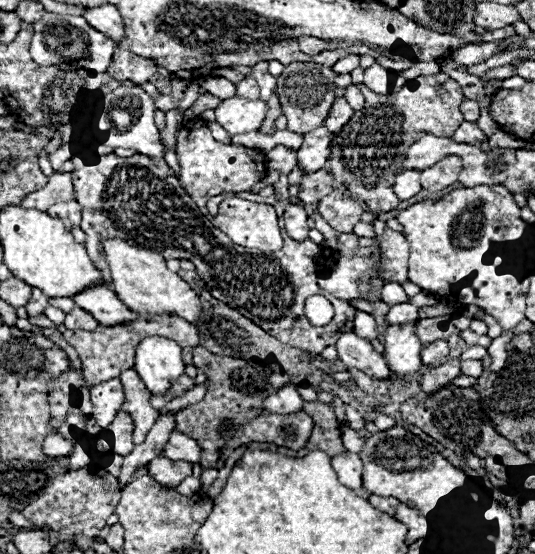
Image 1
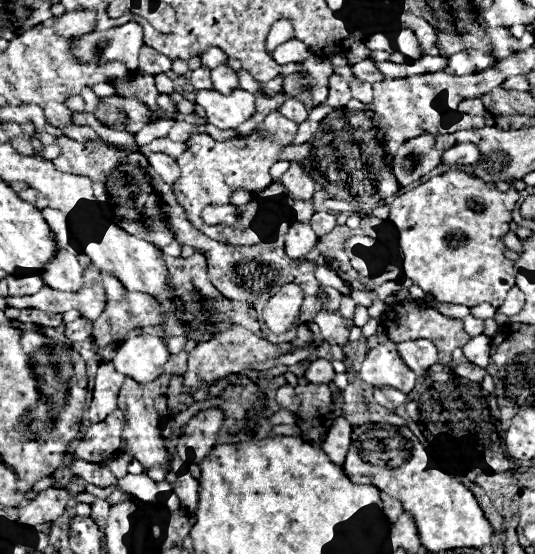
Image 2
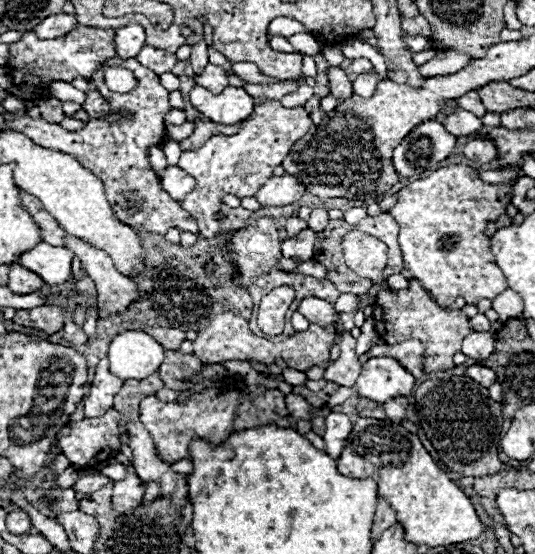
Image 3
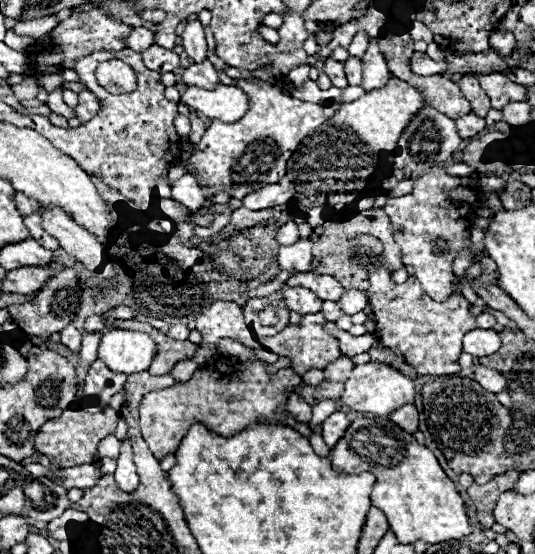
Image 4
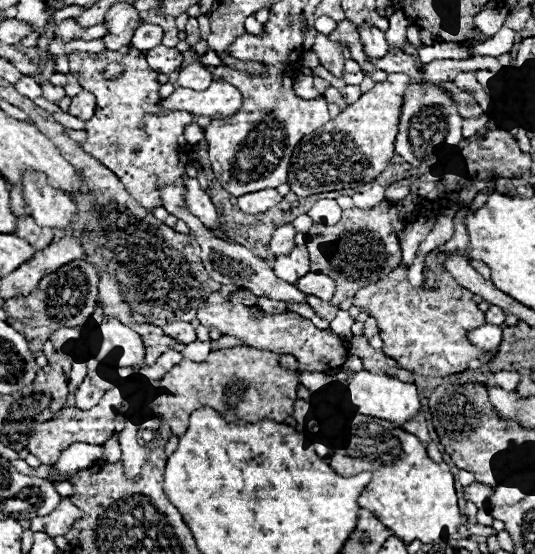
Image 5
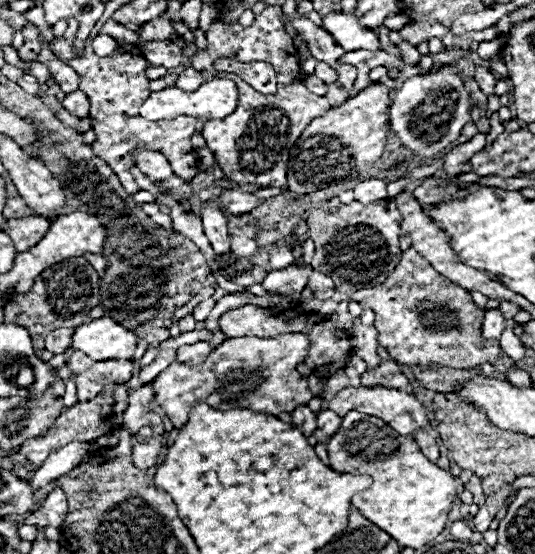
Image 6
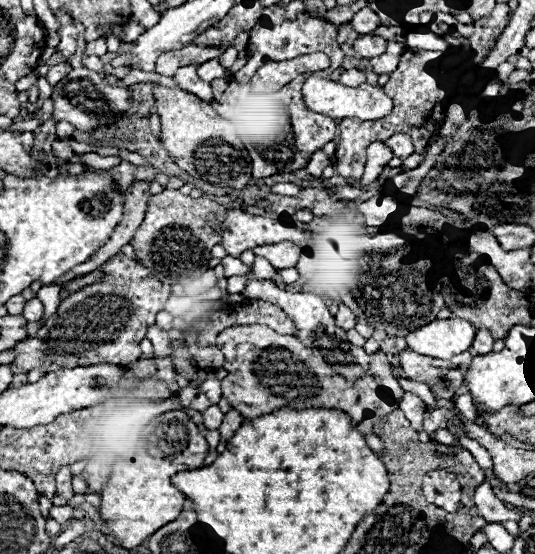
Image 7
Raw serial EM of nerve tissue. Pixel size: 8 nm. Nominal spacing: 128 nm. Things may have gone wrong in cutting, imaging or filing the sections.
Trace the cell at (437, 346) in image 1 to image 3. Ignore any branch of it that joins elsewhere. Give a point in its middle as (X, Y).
(411, 354)

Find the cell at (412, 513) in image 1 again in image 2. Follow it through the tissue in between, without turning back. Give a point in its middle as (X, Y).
(405, 536)

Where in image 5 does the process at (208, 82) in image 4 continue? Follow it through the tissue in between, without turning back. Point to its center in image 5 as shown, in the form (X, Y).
(196, 76)

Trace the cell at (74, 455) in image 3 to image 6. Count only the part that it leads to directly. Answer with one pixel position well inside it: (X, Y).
(86, 422)

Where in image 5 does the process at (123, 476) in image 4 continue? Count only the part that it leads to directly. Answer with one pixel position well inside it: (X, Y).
(134, 456)

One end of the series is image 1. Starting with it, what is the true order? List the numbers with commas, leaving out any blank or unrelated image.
1, 2, 3, 4, 5, 6, 7

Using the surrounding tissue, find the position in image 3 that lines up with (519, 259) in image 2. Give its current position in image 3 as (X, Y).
(519, 259)

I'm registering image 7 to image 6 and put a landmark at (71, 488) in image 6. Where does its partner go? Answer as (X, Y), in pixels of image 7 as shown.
(463, 488)

